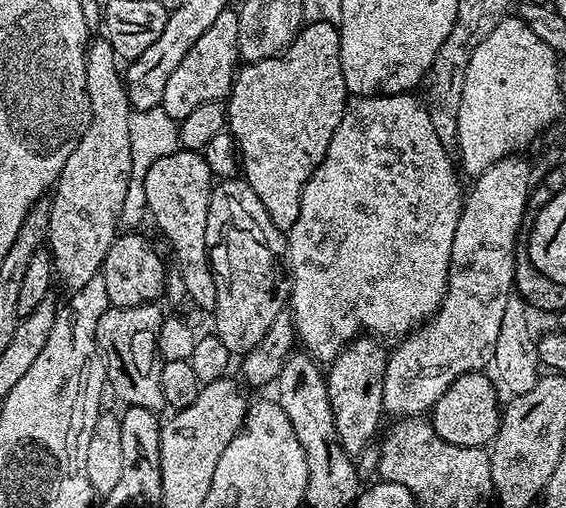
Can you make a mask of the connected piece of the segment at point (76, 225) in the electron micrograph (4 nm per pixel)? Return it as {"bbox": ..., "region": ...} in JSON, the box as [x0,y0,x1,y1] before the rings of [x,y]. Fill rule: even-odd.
{"bbox":[47,39,130,291],"region":[[[107,39],[93,40],[89,44],[86,50],[86,81],[92,112],[90,127],[86,127],[86,135],[82,135],[78,147],[70,151],[70,159],[66,159],[66,167],[62,167],[50,197],[52,210],[47,244],[50,246],[55,276],[59,280],[61,277],[72,291],[84,287],[104,268],[106,251],[110,251],[120,229],[122,203],[126,203],[126,191],[130,187],[130,106],[128,92],[124,90],[122,69],[116,64],[116,52]]]}

